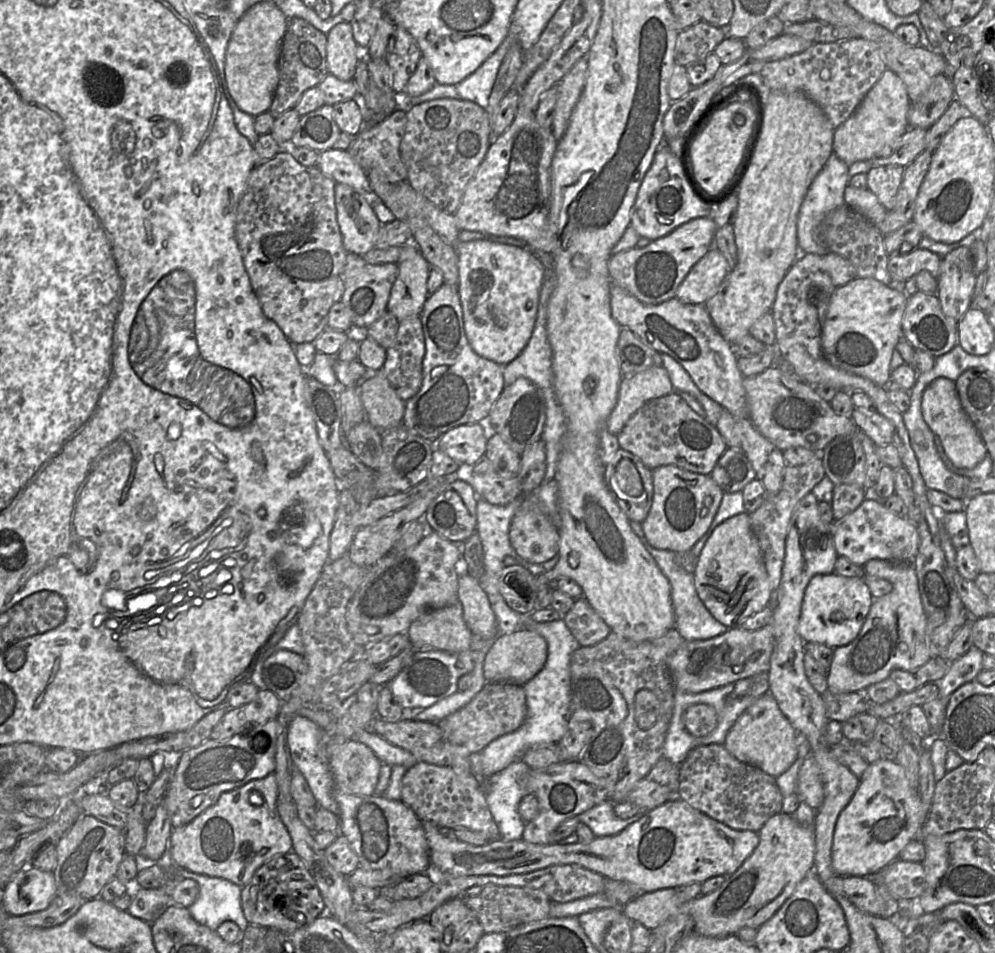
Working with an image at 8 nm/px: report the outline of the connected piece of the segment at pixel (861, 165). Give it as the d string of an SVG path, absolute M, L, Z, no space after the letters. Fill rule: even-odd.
M834 152L830 155L825 166L812 182L800 206L797 219L798 247L802 253L812 253L825 256L830 251L819 241L818 229L823 219L833 210L845 204L844 191L849 180L856 174L867 174L873 164L870 160L857 161L848 166Z

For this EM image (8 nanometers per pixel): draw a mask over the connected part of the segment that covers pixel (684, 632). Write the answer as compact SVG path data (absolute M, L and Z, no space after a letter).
M630 521L630 527L670 583L672 605L675 615L675 628L683 640L706 640L724 633L728 627L717 621L705 607L696 592L693 574L678 565L677 553L652 547L645 538L641 523Z

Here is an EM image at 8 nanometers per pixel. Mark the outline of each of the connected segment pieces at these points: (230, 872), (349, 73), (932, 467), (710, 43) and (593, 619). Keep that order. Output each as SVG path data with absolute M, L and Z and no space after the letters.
M274 774L222 793L217 802L188 824L172 828L169 857L175 867L194 873L227 879L240 887L249 883L255 871L276 855L293 851L291 836L278 813L278 784Z
M341 22L327 34L326 58L329 74L342 81L353 80L360 53L362 51L354 39L350 23Z
M932 367L929 371L918 373L916 382L912 389L909 391L909 408L904 413L902 413L902 420L908 432L909 443L917 459L918 467L926 487L928 489L943 492L952 498L964 500L965 488L970 483L970 479L957 475L946 468L937 452L934 443L935 435L928 427L921 414L922 394L925 388L931 383L932 378L936 376L930 375L929 378L925 378L925 374L930 373L933 369L934 367Z
M700 21L680 31L675 47L675 61L677 64L687 66L701 60L713 53L725 38L725 28Z
M584 597L575 599L563 620L581 646L593 646L612 631Z

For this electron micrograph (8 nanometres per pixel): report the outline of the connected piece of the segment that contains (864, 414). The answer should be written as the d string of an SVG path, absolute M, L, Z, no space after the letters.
M854 407L850 418L876 446L892 443L893 424L878 412Z

